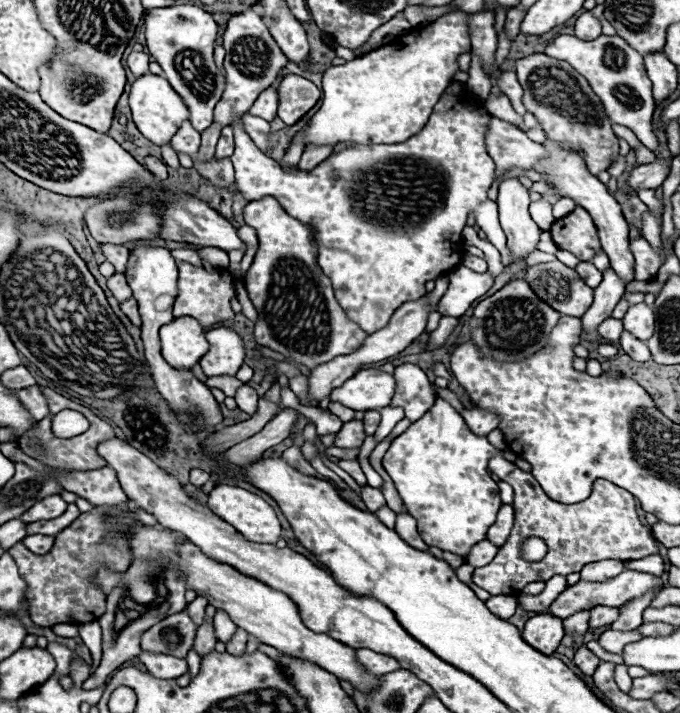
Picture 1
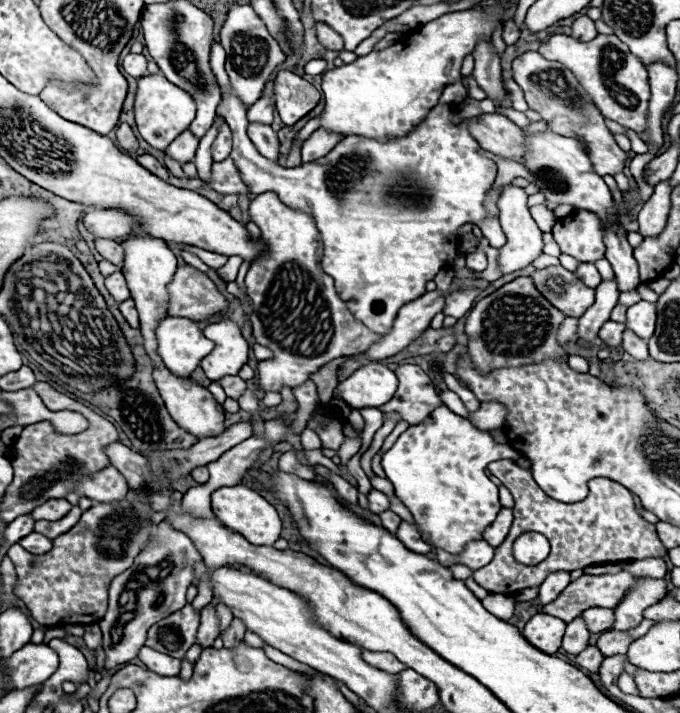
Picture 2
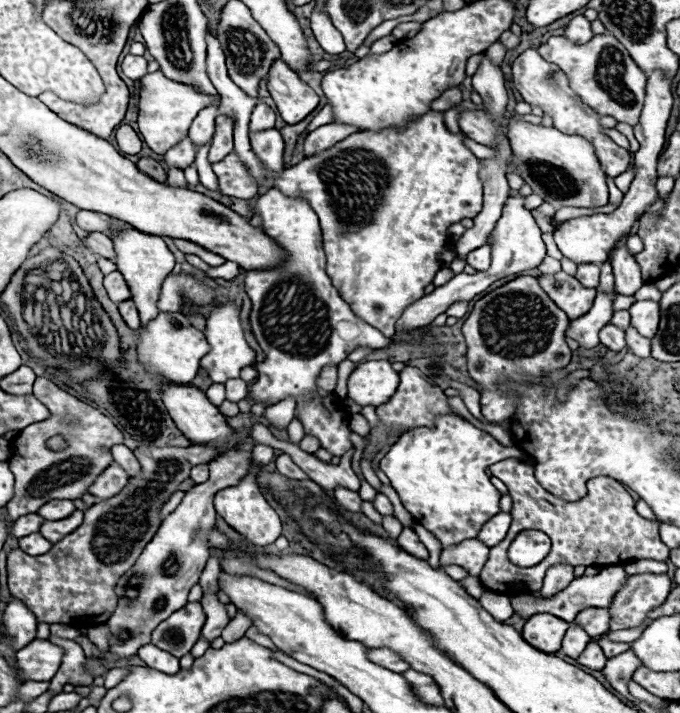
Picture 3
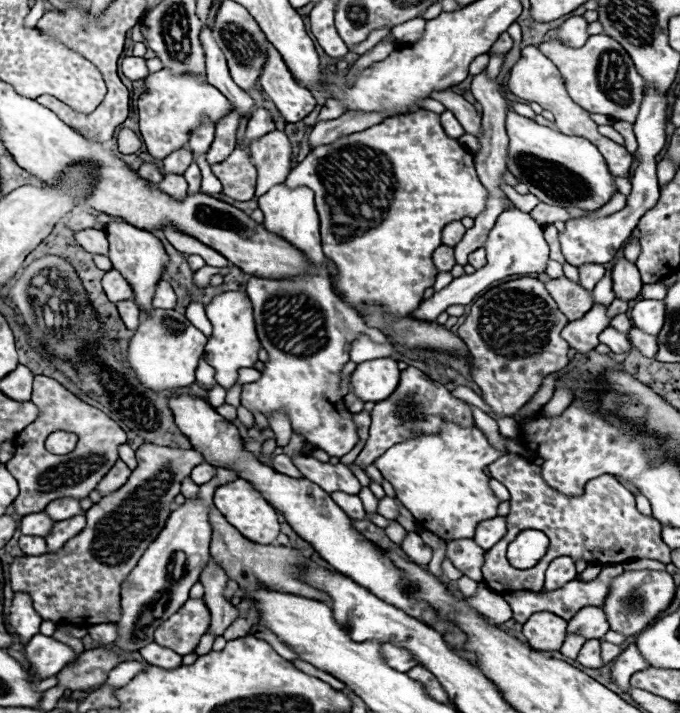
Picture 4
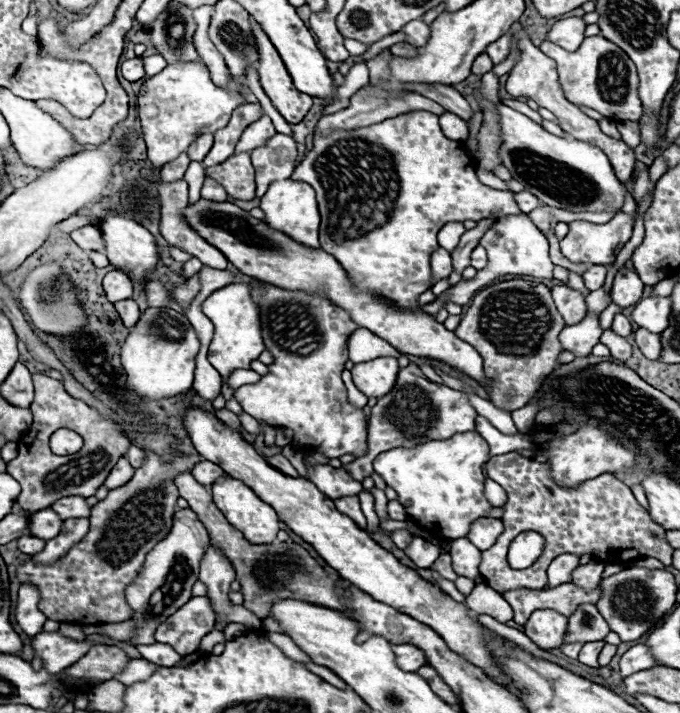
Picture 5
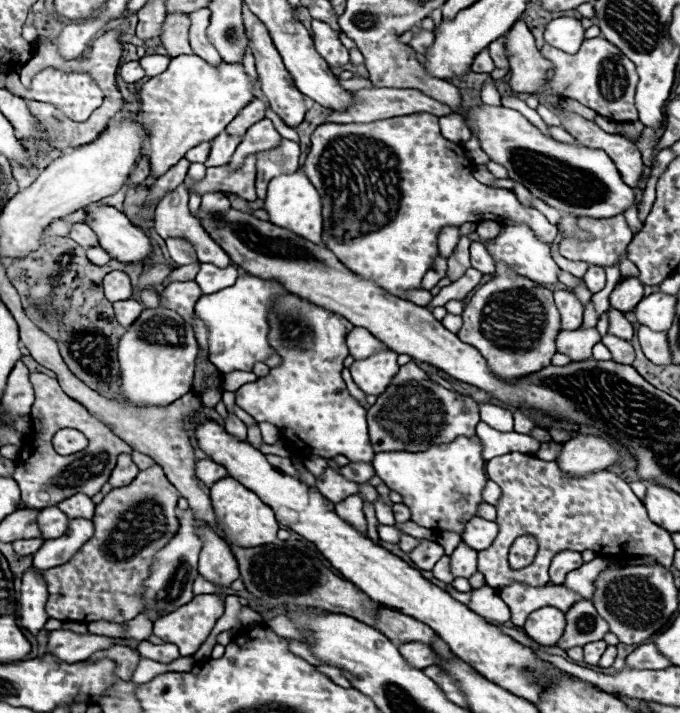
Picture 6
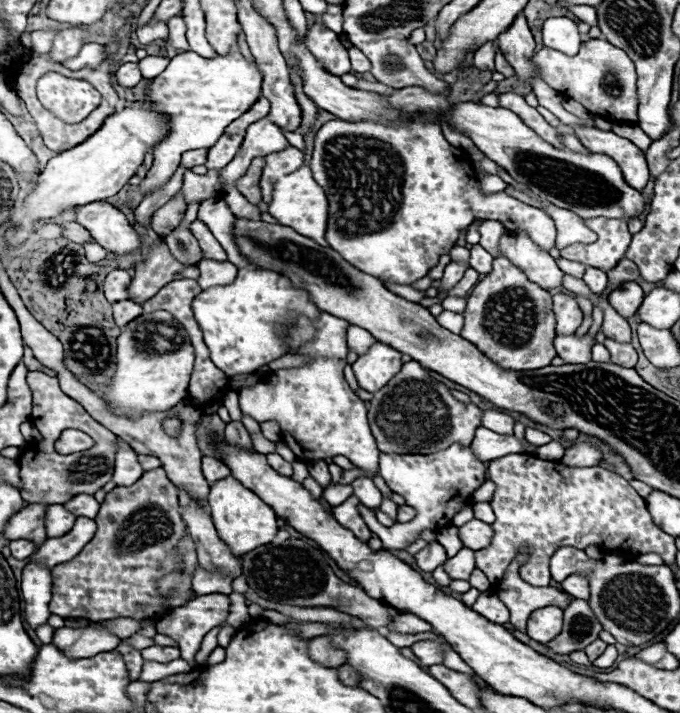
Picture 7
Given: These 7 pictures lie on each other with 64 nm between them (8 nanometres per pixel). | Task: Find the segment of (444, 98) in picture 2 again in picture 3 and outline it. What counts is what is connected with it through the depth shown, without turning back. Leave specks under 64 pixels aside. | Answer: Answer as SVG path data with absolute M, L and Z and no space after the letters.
M448 88L440 98L436 98L432 104L430 104L430 110L440 110L440 112L446 112L450 110L456 102L462 100L462 94L458 88Z

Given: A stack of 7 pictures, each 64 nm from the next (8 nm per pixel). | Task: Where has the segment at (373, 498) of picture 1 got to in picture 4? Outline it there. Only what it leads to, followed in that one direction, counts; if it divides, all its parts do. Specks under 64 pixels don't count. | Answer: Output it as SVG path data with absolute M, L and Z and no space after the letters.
M386 496L386 498L382 498L382 500L380 500L380 504L378 504L378 514L386 516L388 520L396 520L396 518L400 516L396 500L394 500L394 498L388 498L388 496Z

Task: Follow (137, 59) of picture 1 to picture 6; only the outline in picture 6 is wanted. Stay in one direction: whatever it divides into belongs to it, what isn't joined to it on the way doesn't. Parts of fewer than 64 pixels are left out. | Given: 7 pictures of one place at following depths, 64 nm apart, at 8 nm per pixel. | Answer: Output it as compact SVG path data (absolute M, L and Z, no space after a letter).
M124 62L120 66L120 76L122 76L124 82L132 84L132 82L138 82L138 80L144 78L144 70L142 70L140 62Z

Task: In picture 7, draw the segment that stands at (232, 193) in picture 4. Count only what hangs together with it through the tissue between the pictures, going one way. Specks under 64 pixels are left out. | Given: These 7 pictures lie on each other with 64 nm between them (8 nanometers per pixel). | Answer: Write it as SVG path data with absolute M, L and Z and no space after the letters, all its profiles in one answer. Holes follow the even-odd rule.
M254 158L248 172L236 182L236 188L252 202L252 204L260 204L262 202L262 194L260 194L260 174L264 168L264 158ZM192 170L184 172L184 180L182 180L182 188L180 192L184 194L184 202L192 204L192 202L202 202L206 198L216 196L220 190L220 182L218 182L218 170L208 170L208 174L200 176L194 174Z

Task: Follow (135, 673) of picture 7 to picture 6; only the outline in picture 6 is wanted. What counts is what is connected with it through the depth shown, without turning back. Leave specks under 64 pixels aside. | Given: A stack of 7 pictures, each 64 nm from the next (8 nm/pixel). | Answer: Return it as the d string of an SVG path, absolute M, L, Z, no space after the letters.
M112 646L112 648L104 650L104 652L94 654L90 660L98 660L98 658L112 658L118 664L116 674L122 680L130 680L132 674L134 674L134 670L136 670L136 666L138 666L138 662L140 662L138 652L130 650L128 646Z

